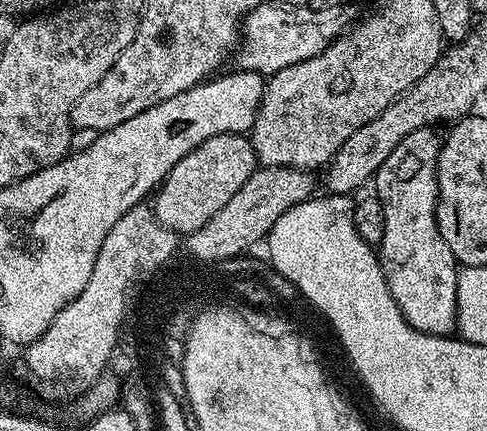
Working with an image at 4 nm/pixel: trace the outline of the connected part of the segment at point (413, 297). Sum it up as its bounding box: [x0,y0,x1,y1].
[372,126,460,336]

